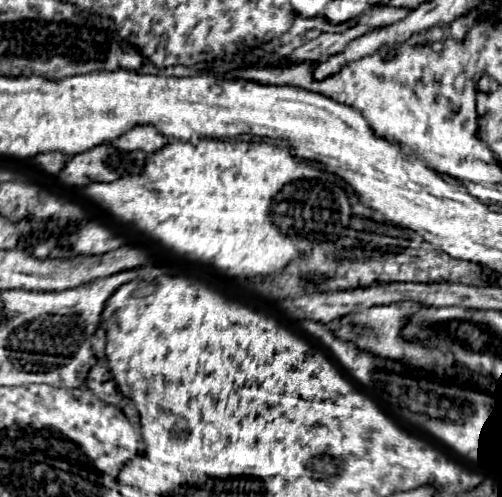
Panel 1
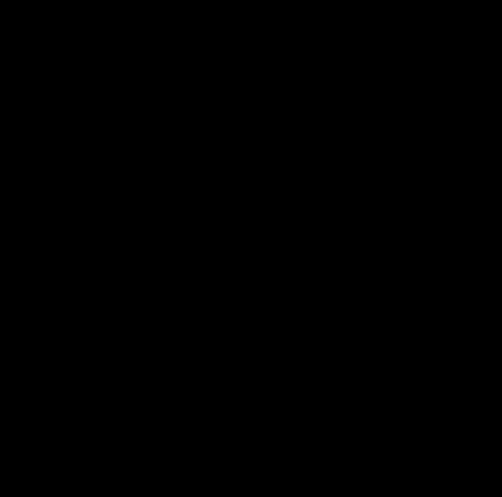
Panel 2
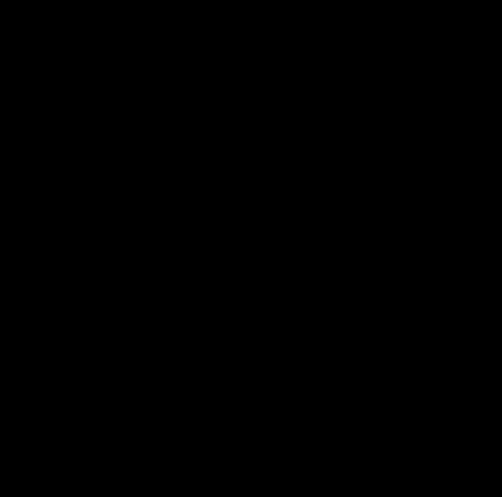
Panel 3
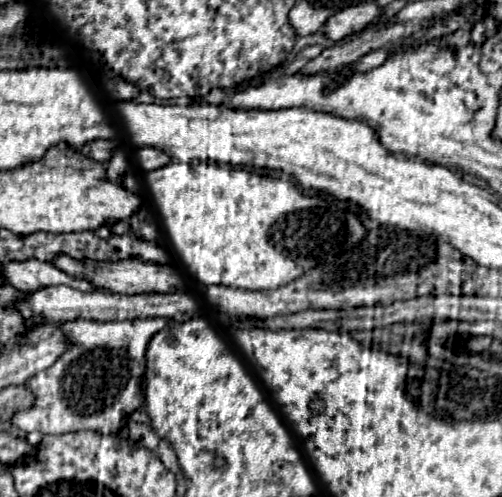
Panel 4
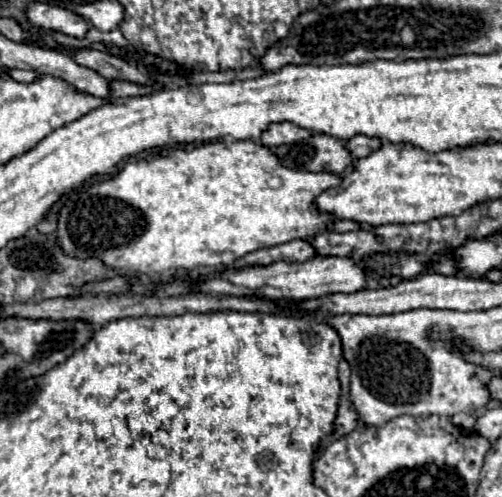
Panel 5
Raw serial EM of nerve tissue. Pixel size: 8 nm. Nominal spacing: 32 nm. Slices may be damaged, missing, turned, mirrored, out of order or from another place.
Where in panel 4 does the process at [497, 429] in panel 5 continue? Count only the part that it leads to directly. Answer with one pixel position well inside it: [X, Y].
[5, 448]

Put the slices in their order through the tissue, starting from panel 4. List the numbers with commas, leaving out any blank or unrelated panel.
4, 1, 5

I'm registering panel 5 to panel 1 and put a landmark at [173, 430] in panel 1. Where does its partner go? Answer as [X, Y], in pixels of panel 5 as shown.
[274, 460]

